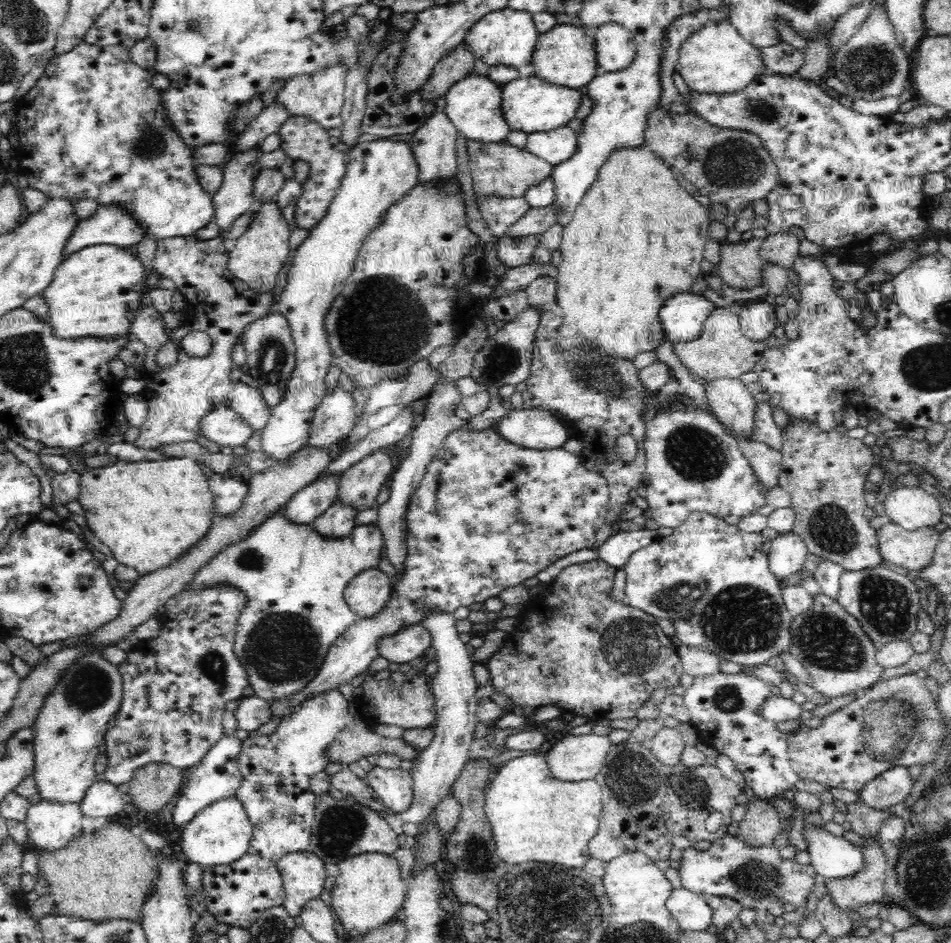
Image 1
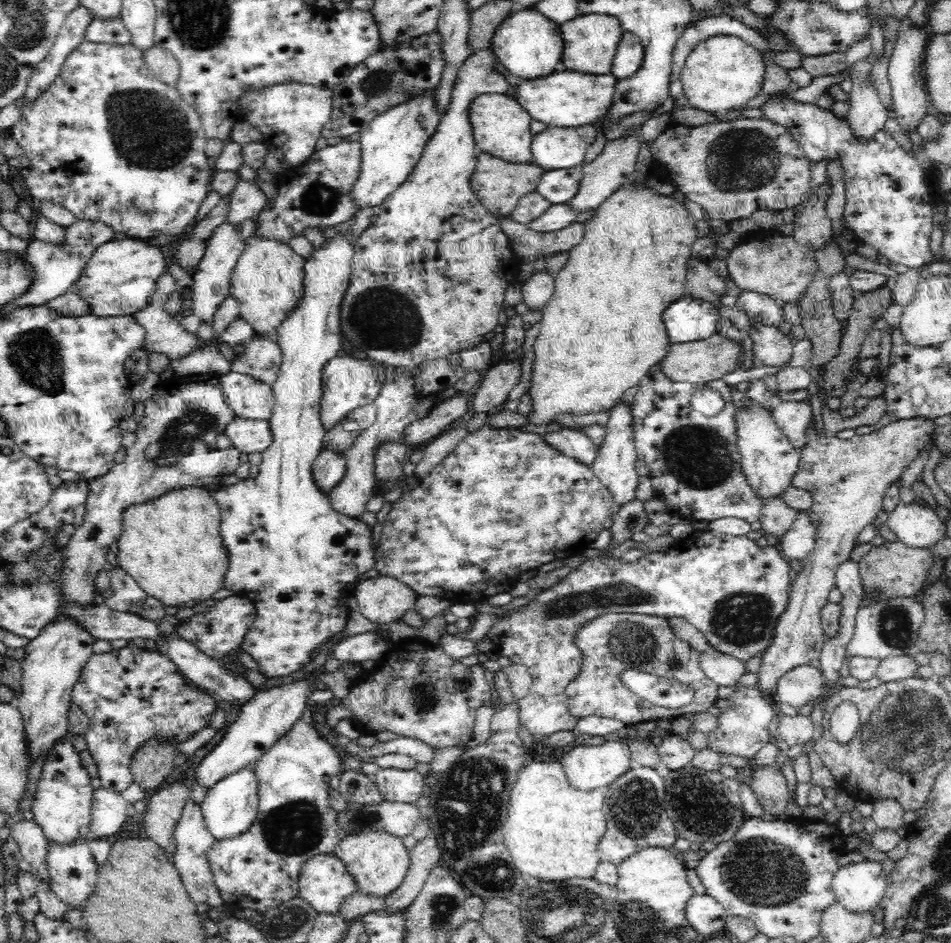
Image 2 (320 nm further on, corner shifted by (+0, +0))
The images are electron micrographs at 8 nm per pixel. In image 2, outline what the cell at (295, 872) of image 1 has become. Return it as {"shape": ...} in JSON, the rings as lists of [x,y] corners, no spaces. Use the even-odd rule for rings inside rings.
{"shape":[[[334,853],[318,854],[302,864],[299,897],[319,914],[339,914],[342,902],[357,892],[356,880]]]}

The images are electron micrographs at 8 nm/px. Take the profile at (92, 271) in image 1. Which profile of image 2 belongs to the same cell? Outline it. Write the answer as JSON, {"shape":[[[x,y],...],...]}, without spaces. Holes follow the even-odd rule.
{"shape":[[[123,236],[98,246],[75,284],[78,295],[88,301],[93,315],[134,315],[150,304],[158,278],[167,273],[167,266],[168,258],[163,248],[151,245],[147,240]]]}

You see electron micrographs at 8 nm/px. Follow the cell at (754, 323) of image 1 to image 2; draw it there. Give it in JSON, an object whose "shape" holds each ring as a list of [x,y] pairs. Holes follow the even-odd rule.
{"shape":[[[751,318],[749,336],[753,340],[753,356],[756,363],[766,366],[784,366],[792,358],[793,345],[786,334],[781,333],[776,326],[768,326],[759,320]]]}

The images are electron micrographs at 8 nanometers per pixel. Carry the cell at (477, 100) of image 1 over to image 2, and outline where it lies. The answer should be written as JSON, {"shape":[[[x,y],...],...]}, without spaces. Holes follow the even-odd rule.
{"shape":[[[511,93],[480,94],[478,98],[474,98],[470,102],[470,110],[467,111],[467,116],[472,123],[474,140],[479,152],[491,154],[506,162],[532,163],[531,146],[534,138],[534,134],[530,130],[532,117]]]}

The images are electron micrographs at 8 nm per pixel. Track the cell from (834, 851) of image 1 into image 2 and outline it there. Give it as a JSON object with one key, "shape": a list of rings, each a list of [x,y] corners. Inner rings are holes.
{"shape":[[[862,860],[840,866],[832,880],[837,902],[854,914],[872,913],[884,899],[887,874],[882,863]]]}

